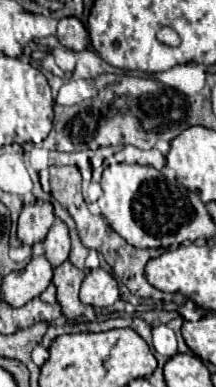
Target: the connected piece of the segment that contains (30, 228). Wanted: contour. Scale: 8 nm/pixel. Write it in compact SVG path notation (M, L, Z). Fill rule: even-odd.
M52 202L26 204L18 218L18 238L22 240L22 244L32 246L46 238L54 220L56 220L56 216L54 216Z

